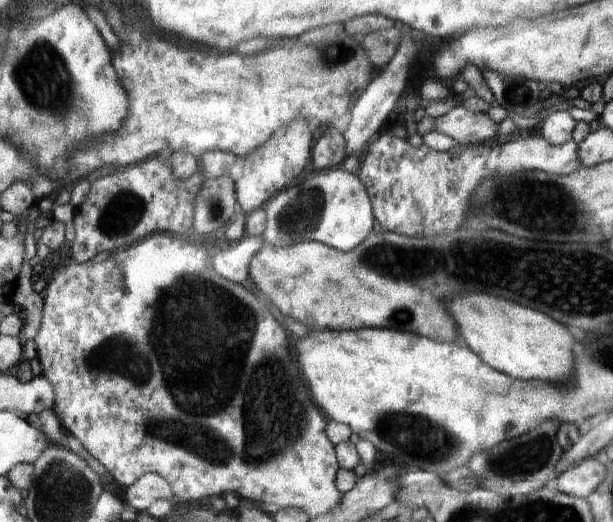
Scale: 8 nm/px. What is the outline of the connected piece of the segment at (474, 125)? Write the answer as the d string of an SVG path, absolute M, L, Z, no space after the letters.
M462 105L435 120L435 131L449 135L460 144L476 144L492 139L498 129L498 125L490 119L490 114L474 113Z

